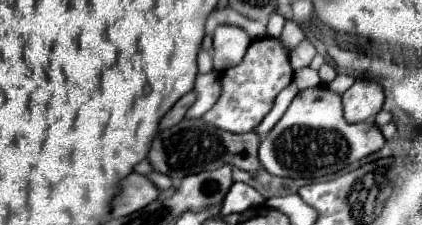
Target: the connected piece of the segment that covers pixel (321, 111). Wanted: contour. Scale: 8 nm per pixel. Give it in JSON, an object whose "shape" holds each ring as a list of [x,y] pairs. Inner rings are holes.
{"shape":[[[315,86],[299,90],[283,118],[261,140],[259,160],[261,166],[273,176],[319,178],[347,168],[349,164],[377,152],[383,144],[385,138],[375,122],[349,124],[343,118],[341,96],[327,86]]]}

